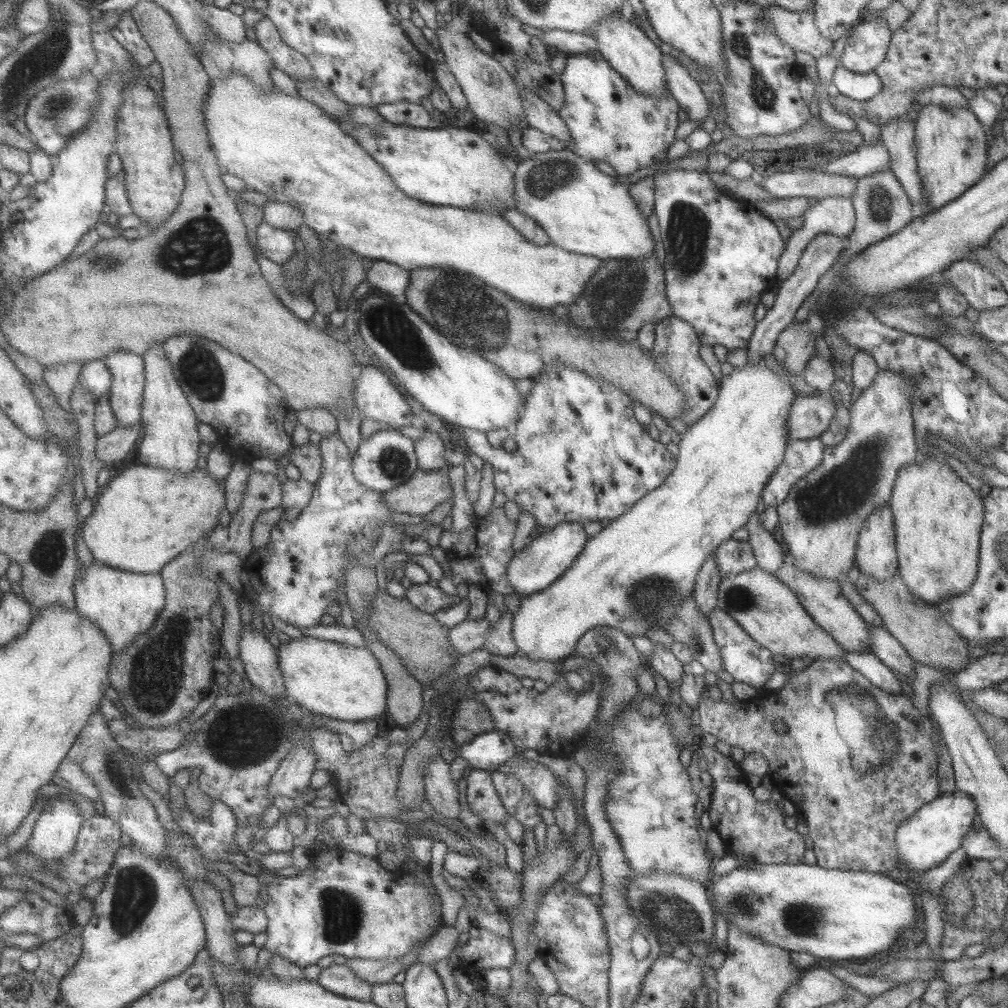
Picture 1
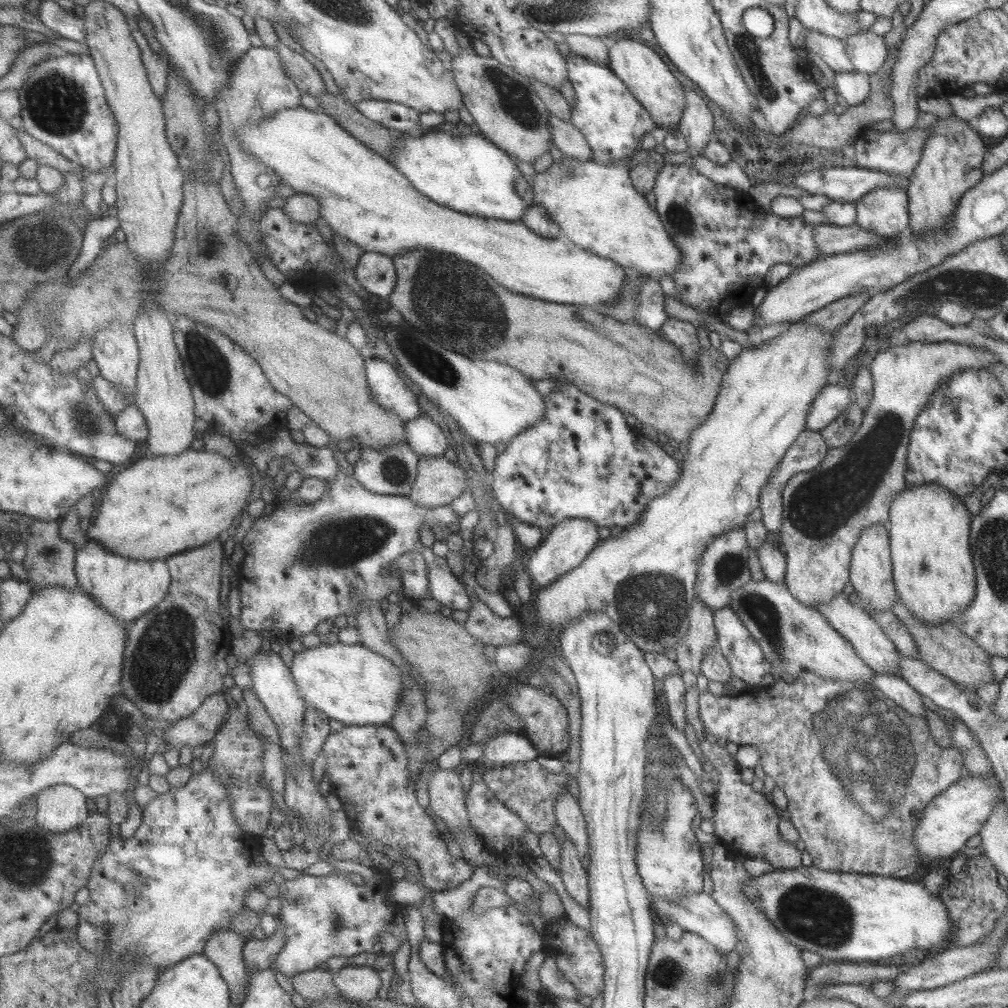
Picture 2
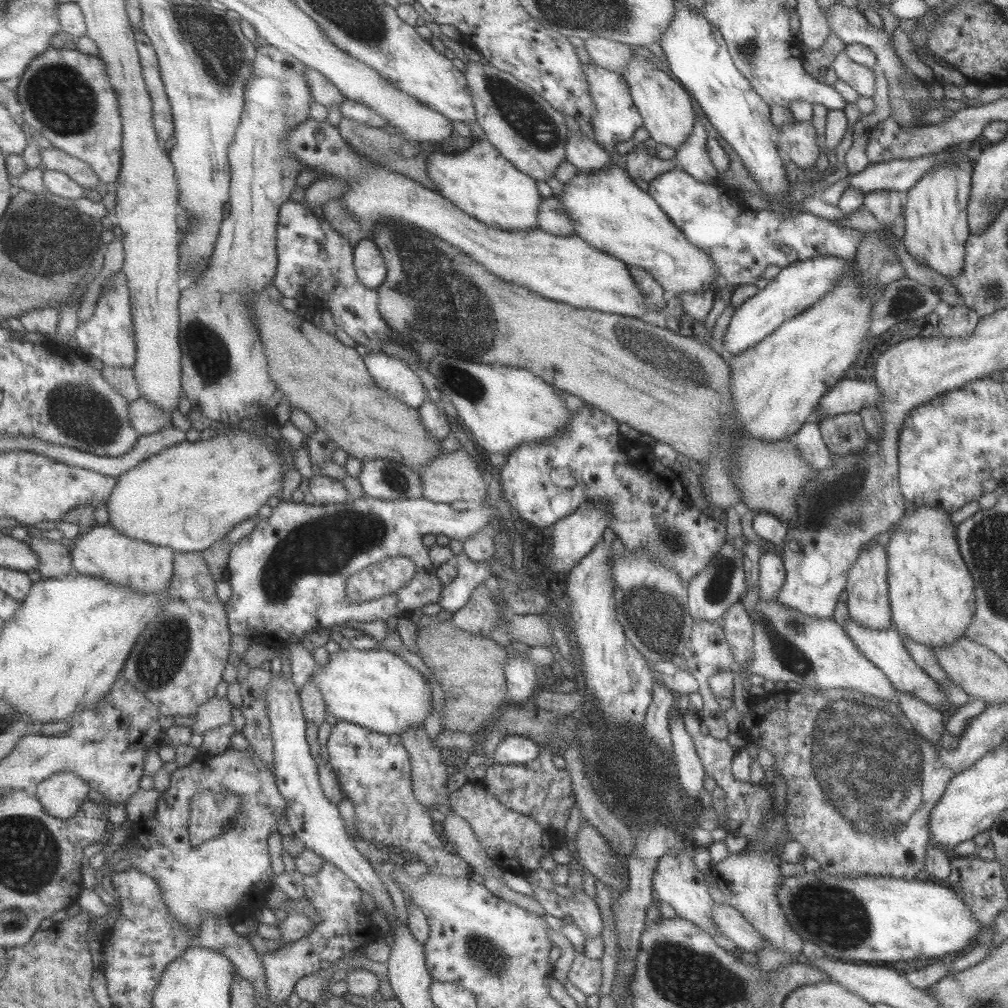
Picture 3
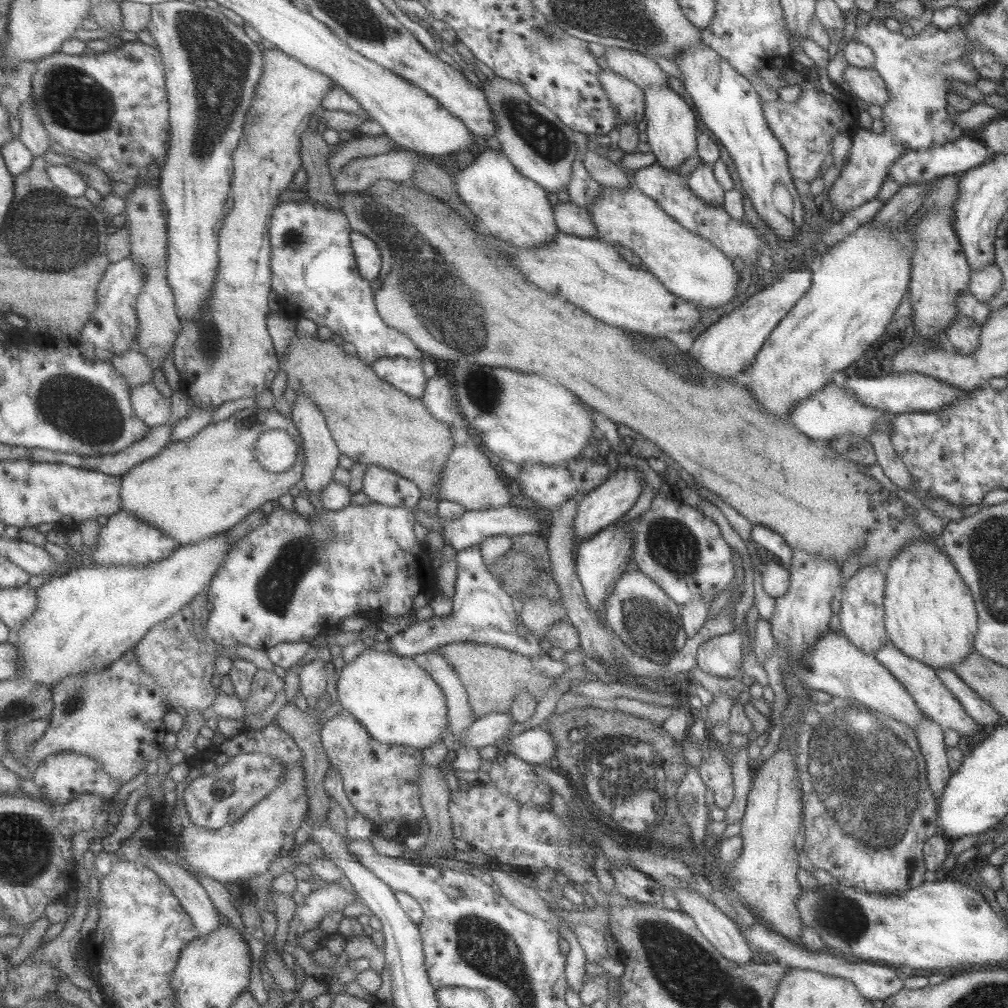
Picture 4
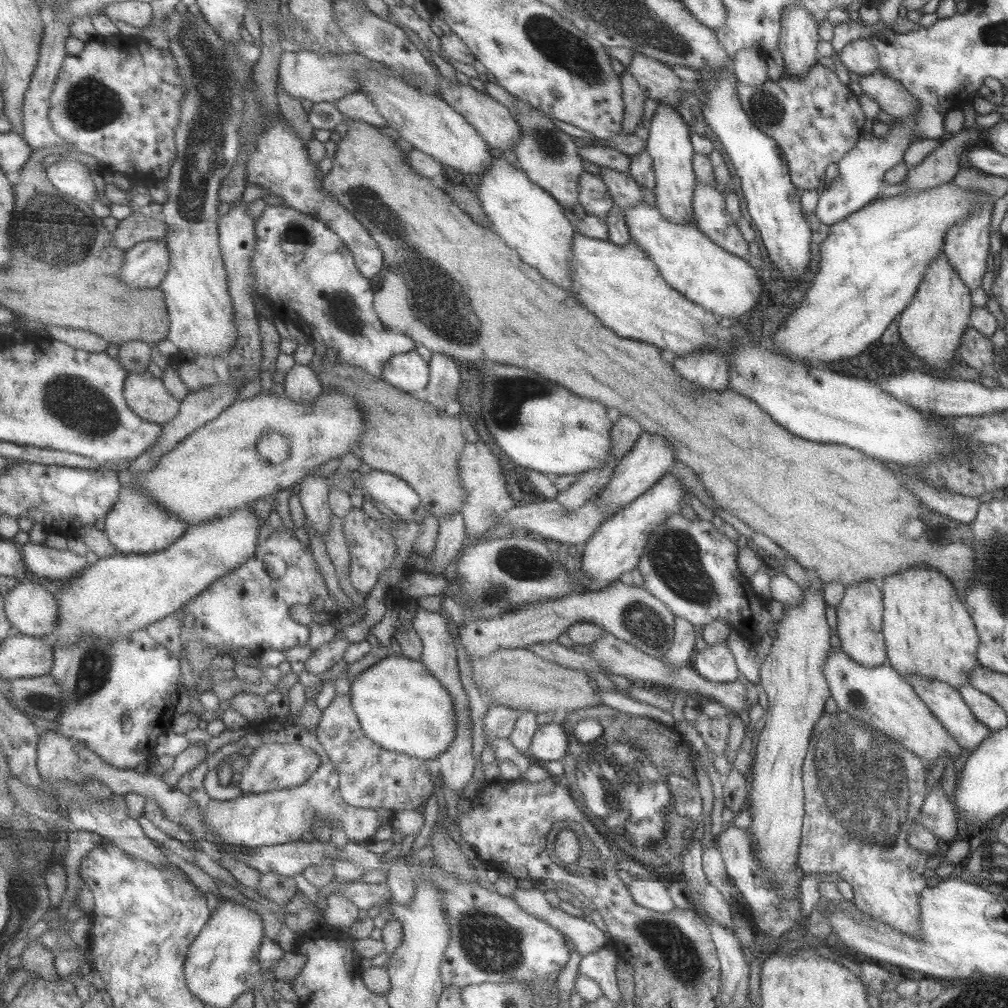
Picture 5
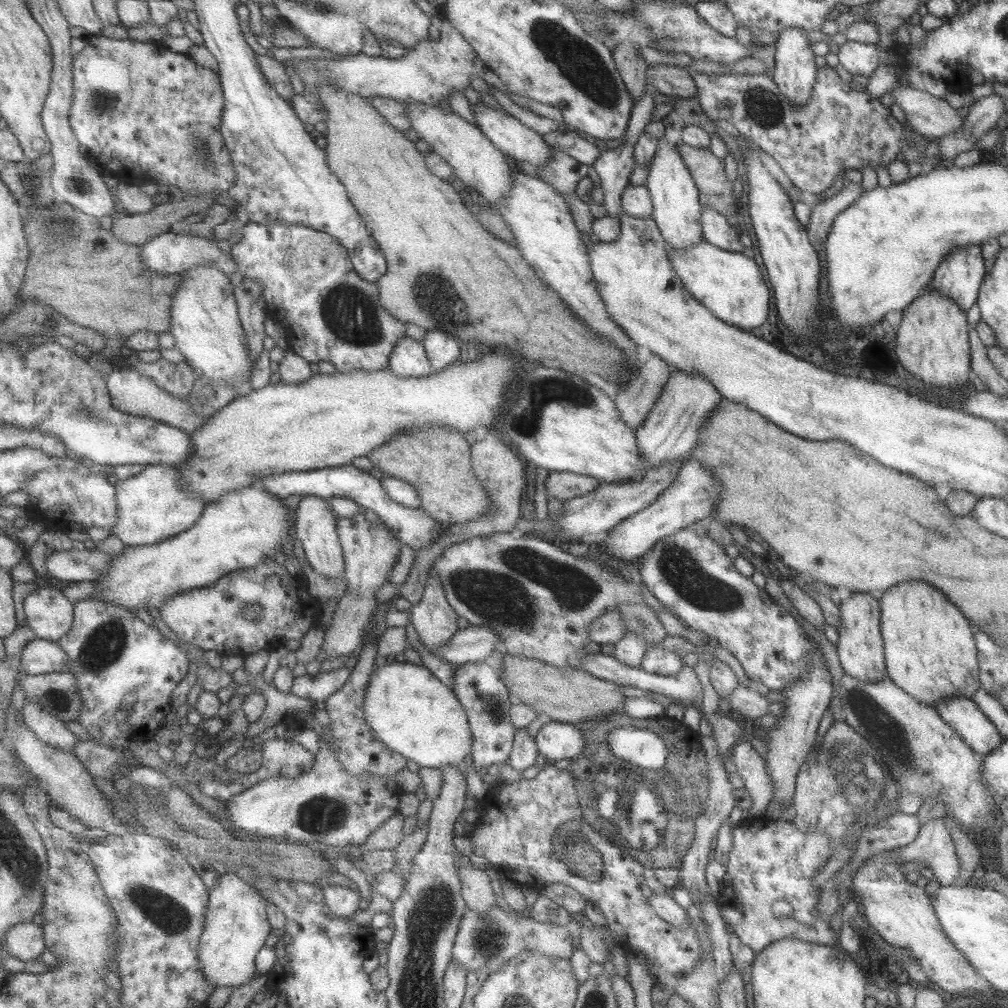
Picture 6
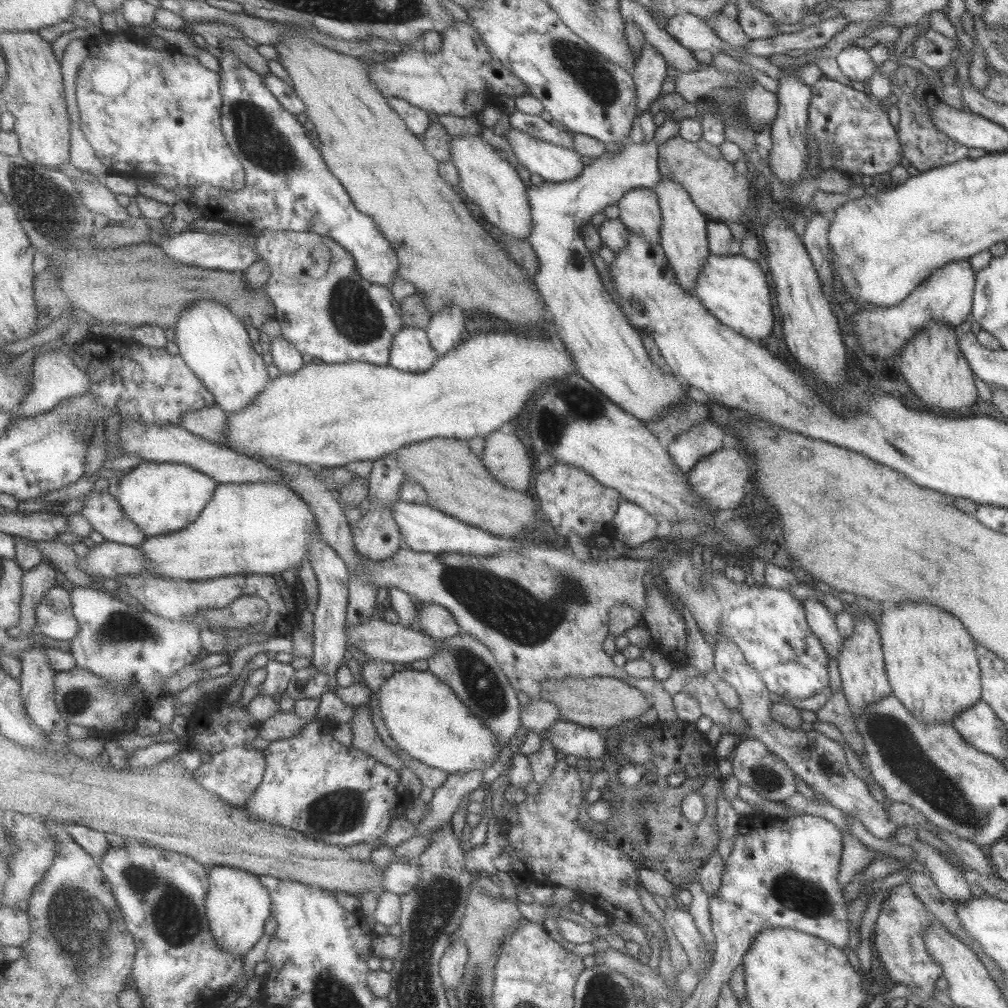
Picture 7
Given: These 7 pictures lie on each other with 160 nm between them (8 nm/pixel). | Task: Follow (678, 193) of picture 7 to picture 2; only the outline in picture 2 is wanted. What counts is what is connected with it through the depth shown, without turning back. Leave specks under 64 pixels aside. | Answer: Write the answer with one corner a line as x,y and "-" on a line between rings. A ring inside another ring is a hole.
637,37
608,39
608,66
631,90
634,97
651,114
651,121
658,129
677,129
685,108
685,93
677,79
667,69
661,56

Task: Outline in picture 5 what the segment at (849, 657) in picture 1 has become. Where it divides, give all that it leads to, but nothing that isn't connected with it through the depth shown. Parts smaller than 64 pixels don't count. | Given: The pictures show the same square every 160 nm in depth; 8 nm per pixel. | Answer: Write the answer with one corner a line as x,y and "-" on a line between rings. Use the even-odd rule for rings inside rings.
938,782
927,792
919,814
917,822
929,830
937,841
941,840
945,844
953,841
957,833
954,804
943,795

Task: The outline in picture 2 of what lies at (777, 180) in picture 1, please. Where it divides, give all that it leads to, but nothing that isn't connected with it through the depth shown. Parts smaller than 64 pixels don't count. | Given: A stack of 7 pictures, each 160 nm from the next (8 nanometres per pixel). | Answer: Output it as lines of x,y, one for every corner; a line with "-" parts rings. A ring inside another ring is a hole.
845,163
842,167
812,170
794,178
791,185
809,195
823,195
832,201
852,202
864,194
884,186
903,188
906,178

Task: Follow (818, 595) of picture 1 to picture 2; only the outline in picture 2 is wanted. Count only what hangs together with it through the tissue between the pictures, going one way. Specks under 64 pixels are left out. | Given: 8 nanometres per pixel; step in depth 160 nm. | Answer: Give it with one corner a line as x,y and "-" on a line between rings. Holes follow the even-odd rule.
843,592
835,595
831,601
819,603
813,607
819,611
822,617
831,624
831,626
854,648
857,656
877,674
892,674
893,676
900,676
899,659
900,654
896,651
895,645
889,640
889,637
881,630
881,627
873,620
863,609
857,604
850,602
850,599

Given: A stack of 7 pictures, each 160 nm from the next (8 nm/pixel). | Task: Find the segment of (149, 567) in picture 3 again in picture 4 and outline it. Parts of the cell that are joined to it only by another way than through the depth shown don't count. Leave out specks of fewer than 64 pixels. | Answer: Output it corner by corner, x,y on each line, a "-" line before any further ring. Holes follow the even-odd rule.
127,509
121,510
110,517
102,527
97,550
92,550
93,564
97,565
133,565
144,567
153,565
156,562
165,561
179,547
180,542
167,534
159,527
141,520

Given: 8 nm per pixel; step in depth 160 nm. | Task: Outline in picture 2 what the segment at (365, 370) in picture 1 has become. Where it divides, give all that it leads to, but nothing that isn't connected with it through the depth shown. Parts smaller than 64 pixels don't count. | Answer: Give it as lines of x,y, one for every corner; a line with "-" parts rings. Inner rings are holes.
366,359
368,384
375,400
406,422
414,421
421,416
421,404
399,369
387,360

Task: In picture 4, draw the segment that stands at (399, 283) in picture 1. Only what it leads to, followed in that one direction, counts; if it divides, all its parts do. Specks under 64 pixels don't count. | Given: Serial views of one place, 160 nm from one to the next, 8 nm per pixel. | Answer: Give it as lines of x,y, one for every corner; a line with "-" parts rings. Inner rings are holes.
353,230
352,246
358,258
360,273
367,280
377,280
383,266
382,250
372,238
362,232

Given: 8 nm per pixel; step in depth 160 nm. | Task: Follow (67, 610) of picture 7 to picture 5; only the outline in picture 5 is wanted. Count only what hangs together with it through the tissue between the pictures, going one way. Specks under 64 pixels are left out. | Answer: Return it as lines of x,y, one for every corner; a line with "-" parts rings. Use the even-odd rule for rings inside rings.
23,580
11,592
5,595
5,609
7,616
13,623
14,632
19,631
20,634
34,636
37,638
48,638
52,636
58,626
60,626
60,609
59,600
49,592
43,584

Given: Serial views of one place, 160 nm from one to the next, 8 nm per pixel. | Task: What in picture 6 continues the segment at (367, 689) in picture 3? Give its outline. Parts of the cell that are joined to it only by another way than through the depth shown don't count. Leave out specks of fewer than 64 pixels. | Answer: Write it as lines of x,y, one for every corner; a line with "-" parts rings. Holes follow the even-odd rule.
393,661
373,672
366,694
366,717
379,740
391,750
401,753
421,767
444,768
444,766
462,766
465,756
473,755
474,734
466,707
458,699
454,689
443,684
429,668
408,661

